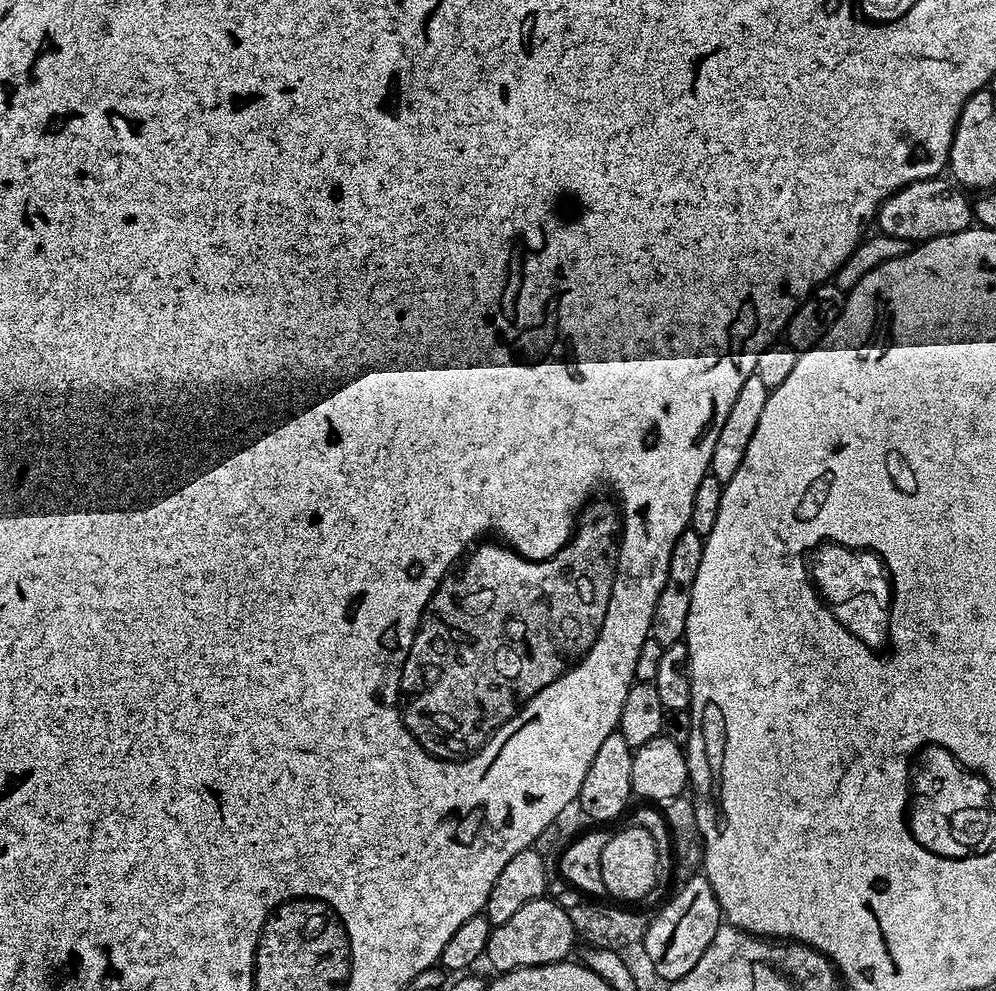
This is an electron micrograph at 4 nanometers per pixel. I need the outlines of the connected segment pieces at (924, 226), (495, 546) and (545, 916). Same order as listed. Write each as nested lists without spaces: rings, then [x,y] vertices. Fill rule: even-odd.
[[[951,179],[919,180],[905,188],[896,189],[880,203],[880,211],[876,213],[874,220],[875,223],[880,223],[879,231],[883,235],[909,242],[923,242],[946,234],[958,234],[966,230],[974,220],[972,204],[964,195],[965,189]]]
[[[576,504],[576,508],[572,508],[568,536],[560,540],[560,548],[554,549],[545,560],[531,560],[520,542],[512,543],[508,536],[484,528],[484,532],[476,532],[476,536],[472,536],[472,540],[444,564],[444,572],[436,576],[432,592],[424,596],[424,604],[420,604],[420,612],[416,612],[416,624],[412,624],[404,660],[400,660],[400,676],[396,676],[396,692],[392,692],[396,724],[404,728],[404,736],[408,736],[428,760],[436,760],[436,764],[472,764],[472,760],[476,760],[476,756],[480,756],[480,752],[484,752],[484,748],[488,748],[512,720],[520,720],[520,716],[528,712],[528,704],[536,704],[552,684],[568,680],[576,668],[592,668],[588,660],[608,660],[608,612],[612,612],[612,596],[616,596],[616,580],[620,580],[620,564],[624,564],[624,536],[628,536],[628,508],[624,508],[624,504]]]
[[[541,898],[534,902],[526,902],[522,910],[518,910],[507,922],[495,925],[488,939],[486,960],[489,960],[497,969],[497,973],[513,972],[515,968],[533,968],[543,964],[559,964],[567,961],[572,952],[572,943],[578,940],[574,924],[570,920],[568,908],[565,905],[555,904],[549,898]]]

